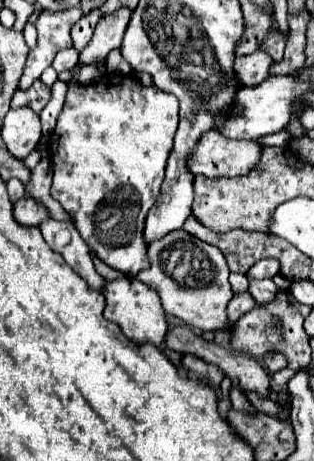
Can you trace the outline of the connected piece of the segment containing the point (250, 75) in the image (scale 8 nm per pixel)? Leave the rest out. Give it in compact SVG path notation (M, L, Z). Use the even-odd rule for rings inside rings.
M253 52L247 56L239 56L233 60L233 70L237 76L237 82L241 86L255 86L261 84L269 76L269 66L273 60L265 56L265 52Z

